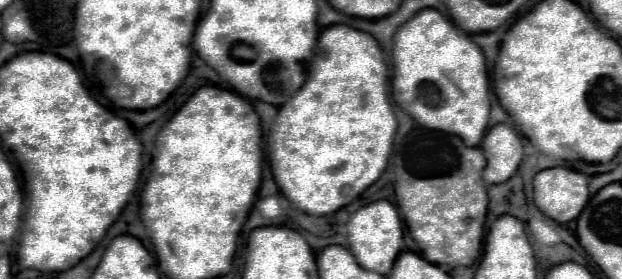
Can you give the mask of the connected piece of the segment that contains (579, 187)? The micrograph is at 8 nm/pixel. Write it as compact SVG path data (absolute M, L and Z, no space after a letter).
M568 167L538 171L532 179L536 207L556 223L568 223L588 203L588 177Z

